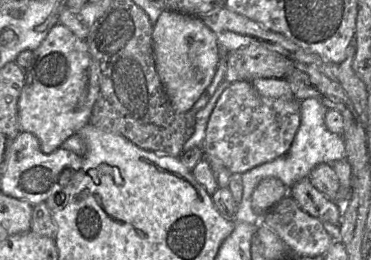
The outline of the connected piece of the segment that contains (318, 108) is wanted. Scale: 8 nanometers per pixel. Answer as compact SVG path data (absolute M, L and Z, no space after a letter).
M309 98L300 101L301 121L289 150L282 156L257 166L241 175L243 184L242 199L235 212L235 221L242 221L258 226L263 216L257 215L251 204L251 196L258 183L266 178L280 180L287 189L301 179L308 178L310 172L319 164L331 165L335 161L346 159L346 148L342 135L328 131L324 118L328 108L317 99Z

